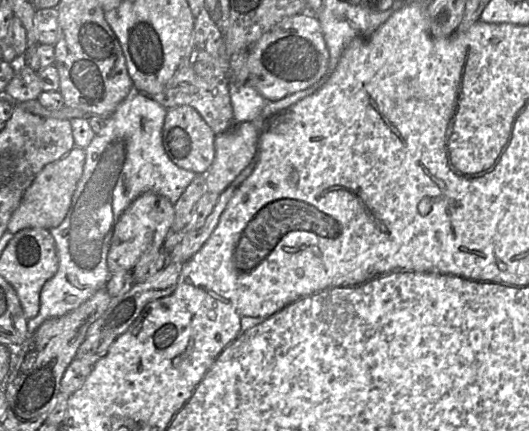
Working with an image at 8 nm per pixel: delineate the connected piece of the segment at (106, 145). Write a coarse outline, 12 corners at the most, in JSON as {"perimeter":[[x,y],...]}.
{"perimeter":[[140,92],[85,150],[59,266],[33,334],[106,287],[121,214],[141,194],[173,205],[196,173],[163,145],[167,109]]}

